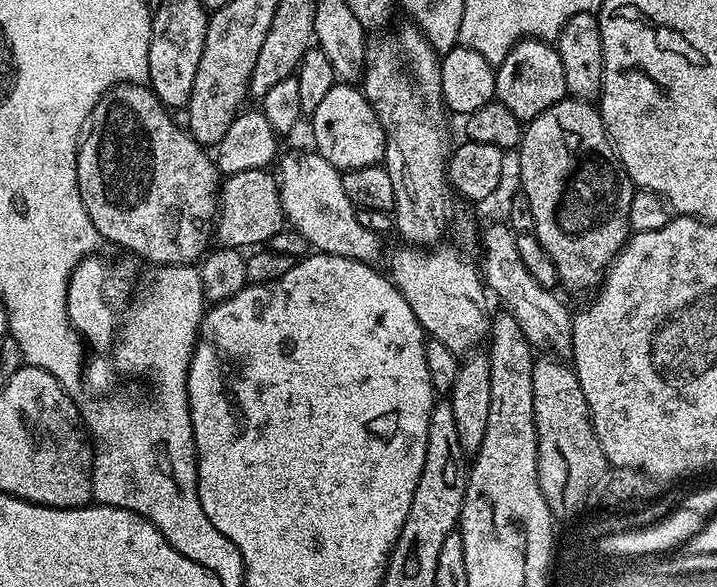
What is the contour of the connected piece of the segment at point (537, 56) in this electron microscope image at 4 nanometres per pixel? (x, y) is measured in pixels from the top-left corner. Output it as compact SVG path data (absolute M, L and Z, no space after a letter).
M531 38L520 40L506 60L497 67L495 101L506 106L521 122L532 120L542 110L565 99L566 95L565 70L560 53L547 41Z

